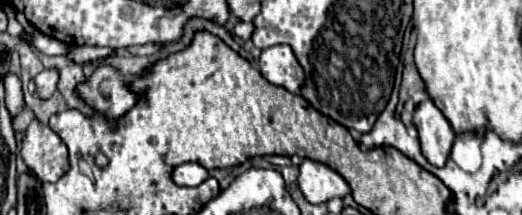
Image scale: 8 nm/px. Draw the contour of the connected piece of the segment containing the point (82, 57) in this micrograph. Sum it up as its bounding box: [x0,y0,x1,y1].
[69,46,115,64]

